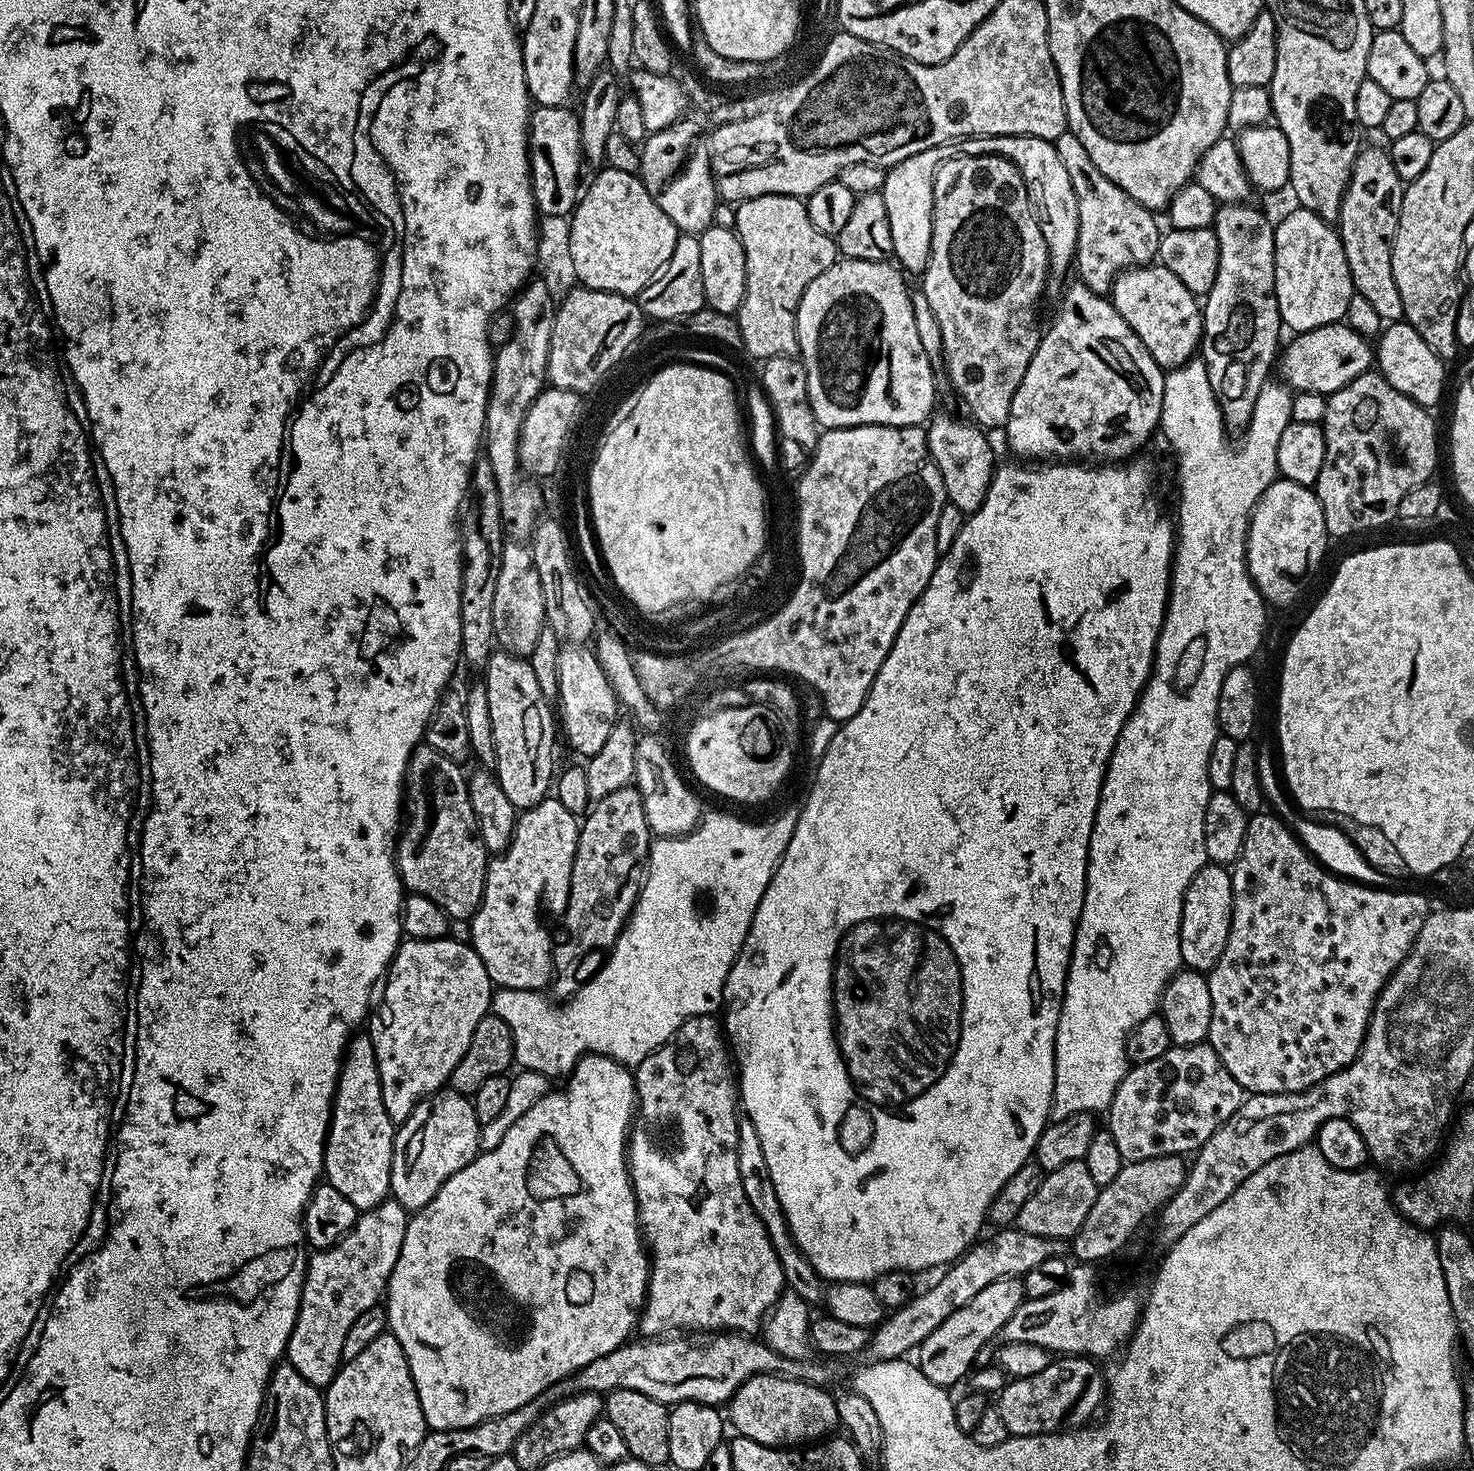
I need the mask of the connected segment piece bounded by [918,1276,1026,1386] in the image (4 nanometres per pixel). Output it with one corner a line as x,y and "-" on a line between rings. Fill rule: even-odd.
1007,1276
998,1278
998,1282
990,1282
986,1290
982,1290
962,1310
950,1314
926,1342
922,1342
918,1349
918,1363
922,1374
930,1378
930,1382
953,1386
960,1379
962,1381
973,1371
977,1363
976,1355
987,1346
988,1340
1003,1333
1006,1322
1025,1302
1024,1282
1019,1276
-
973,1363
973,1364
972,1364

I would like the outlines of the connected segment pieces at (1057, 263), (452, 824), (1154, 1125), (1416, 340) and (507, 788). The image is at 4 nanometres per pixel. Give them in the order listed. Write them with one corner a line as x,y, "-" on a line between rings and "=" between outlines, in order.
973,136
959,143
943,144
930,150
922,150
902,162
892,165
884,174
883,194
886,202
886,218
890,218
890,238
892,239
892,256
895,263
905,273
923,273
930,258
932,241
932,207
934,206
934,176
936,167
943,160
949,160
963,153
966,156
1007,156
1014,158
1018,171
1022,174
1025,186
1028,187
1028,198
1038,213
1042,238
1048,247
1048,270
1053,277
1064,276
1073,267
1078,242
1078,198
1074,198
1074,186
1070,186
1070,174
1066,174
1066,165
1058,158
1055,143
1033,136
=
421,746
412,753
412,760
408,763
408,774
406,777
406,812
412,815
412,821
399,833
398,836
398,867
400,870
400,880
404,883
405,889
409,893
425,896
430,898
430,902
434,902
446,915
449,920
471,920
472,915
478,910
478,906
482,902
482,890
486,882
486,874
488,873
488,862
490,854
486,850
486,846
480,837
478,830
478,822
474,818
474,806
470,806
470,794
468,793
468,777
465,769
459,763
451,761
450,758
444,757
438,752
427,746
=
1207,1042
1173,1046
1166,1054
1162,1054
1162,1058
1154,1058
1154,1062
1129,1067
1114,1094
1112,1104
1106,1109
1106,1130
1114,1138
1118,1154
1122,1154
1125,1162
1159,1156
1184,1156
1199,1150
1210,1134
1214,1134
1218,1126
1225,1124
1235,1114
1245,1098
1244,1087
1230,1075
1226,1066
1222,1066
1218,1054
1214,1054
=
1392,322
1381,331
1378,343
1374,348
1374,360
1386,382
1423,408
1435,409
1435,404
1444,396
1446,364
1438,354
1434,354
1434,350
1430,350
1430,346
1426,346
1426,342
1422,342
1422,334
1418,334
1418,330
1414,330
1414,326
1407,322
=
503,650
493,651
487,668
483,669
482,676
486,694
489,695
490,724
493,727
494,754
496,755
494,769
496,777
506,798
514,802
516,809
532,808
546,799
554,784
552,747
556,744
556,736
558,740
558,724
554,719
553,705
548,698
543,696
542,689
538,686
537,675
534,674
529,661
523,656
514,656
511,652

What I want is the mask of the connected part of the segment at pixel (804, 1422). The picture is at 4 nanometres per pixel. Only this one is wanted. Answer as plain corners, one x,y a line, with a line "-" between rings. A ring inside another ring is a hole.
767,1372
752,1376
742,1386
738,1386
726,1405
726,1416
739,1435
762,1446
792,1450
797,1446
823,1441
829,1434
835,1433
832,1431
837,1431
840,1419
836,1396
828,1392
831,1391
819,1384
808,1384
805,1380
792,1380
789,1376

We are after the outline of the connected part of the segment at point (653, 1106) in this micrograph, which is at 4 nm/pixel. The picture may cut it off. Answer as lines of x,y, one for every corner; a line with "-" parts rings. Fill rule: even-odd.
709,1014
707,1016
695,1016
690,1018
683,1024
680,1029
676,1031
676,1035
668,1041
667,1044
662,1045
658,1050
654,1050
650,1055
641,1062
635,1065
634,1079
636,1081
636,1111
631,1129
628,1134
628,1173
632,1179
632,1189
636,1195
636,1209
640,1211
640,1230
642,1239
646,1245
647,1251
650,1253
650,1267
648,1270
648,1295
644,1302
644,1310
640,1314
640,1323
638,1325
639,1331
645,1337
656,1338
661,1334
672,1334
675,1328
693,1328
693,1333
696,1334
719,1334
721,1332
730,1332
733,1334
752,1334
763,1325
767,1315
772,1311
776,1301
779,1300
781,1292
785,1291
786,1285
784,1283
784,1275
782,1274
782,1262
778,1262
778,1254
774,1250
774,1246
770,1242
770,1238
766,1234
766,1230
762,1226
762,1222
754,1214
754,1210
750,1206
750,1202
746,1202
746,1194
742,1190
742,1178
738,1178
738,1072
734,1067
734,1056
730,1051
730,1045
724,1035
724,1029
721,1021
715,1015

